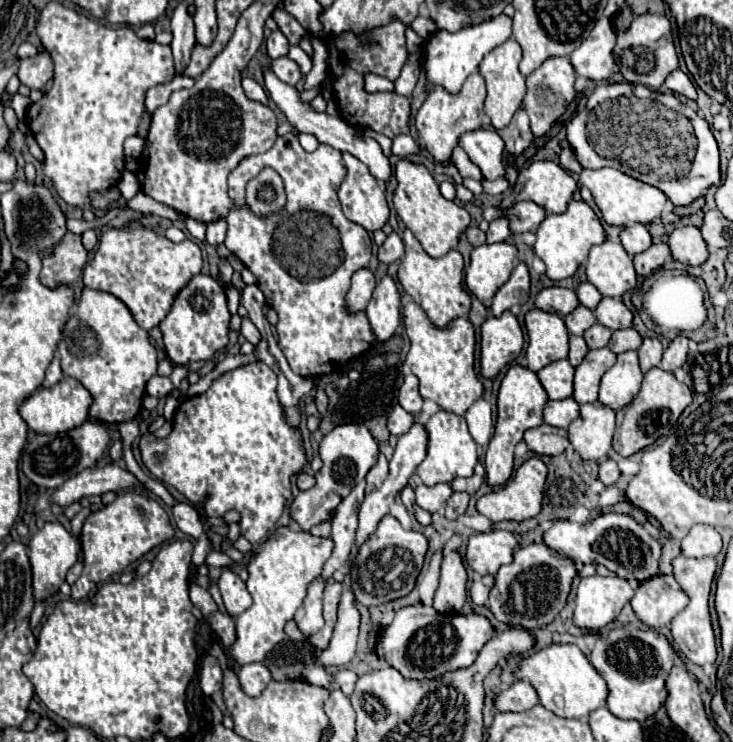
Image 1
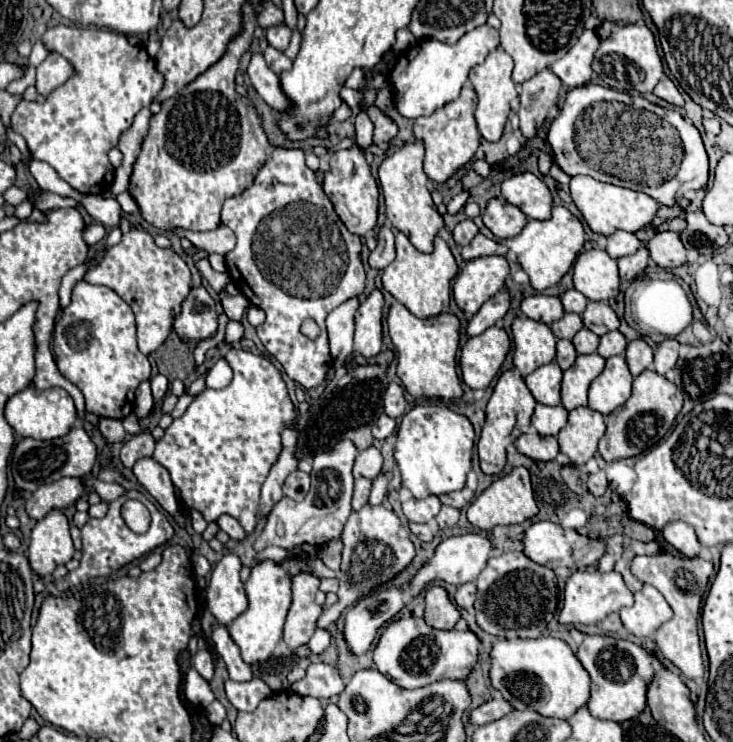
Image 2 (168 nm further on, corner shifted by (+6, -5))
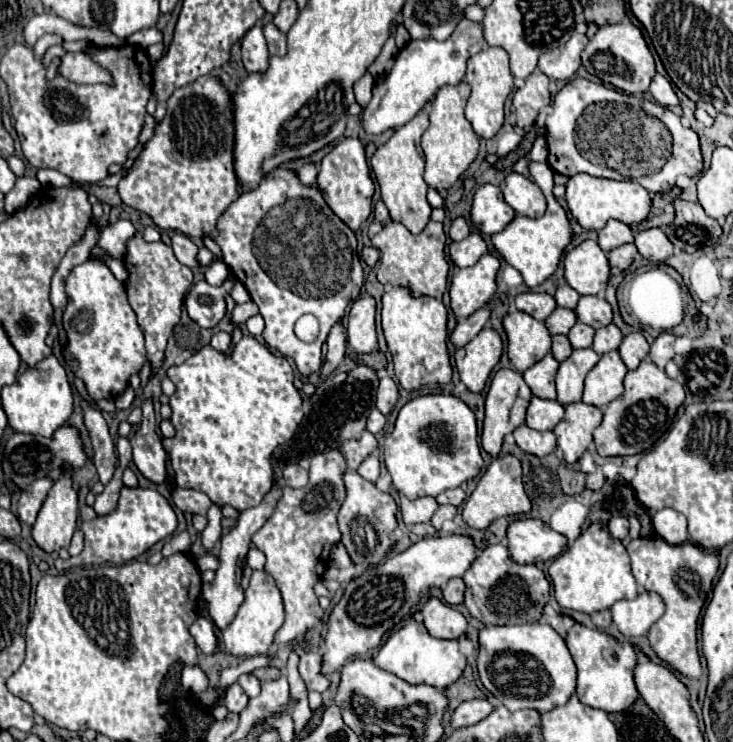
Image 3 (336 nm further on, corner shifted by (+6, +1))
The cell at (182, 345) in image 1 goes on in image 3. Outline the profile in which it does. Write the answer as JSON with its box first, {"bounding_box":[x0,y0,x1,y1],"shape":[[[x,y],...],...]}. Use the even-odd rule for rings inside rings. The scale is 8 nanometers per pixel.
{"bounding_box":[187,280,225,328],"shape":[[[205,280],[197,282],[187,296],[187,312],[201,328],[213,328],[225,316],[225,290]]]}

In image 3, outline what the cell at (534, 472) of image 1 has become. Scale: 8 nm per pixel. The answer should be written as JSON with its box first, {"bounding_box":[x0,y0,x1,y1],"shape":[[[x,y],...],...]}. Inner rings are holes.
{"bounding_box":[463,454,531,530],"shape":[[[505,454],[505,456],[497,456],[495,460],[491,460],[487,472],[481,476],[475,490],[471,492],[471,496],[465,502],[463,520],[471,528],[483,530],[493,520],[497,520],[501,516],[525,514],[529,510],[531,510],[531,502],[529,502],[529,498],[527,498],[527,494],[523,490],[523,482],[521,482],[521,462],[513,454]]]}

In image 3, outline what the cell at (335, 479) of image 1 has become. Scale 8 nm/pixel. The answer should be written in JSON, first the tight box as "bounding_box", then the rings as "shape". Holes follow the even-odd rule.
{"bounding_box":[253,450,347,644],"shape":[[[329,450],[313,456],[309,468],[307,490],[293,490],[289,486],[281,488],[281,498],[271,514],[271,518],[255,532],[253,544],[267,556],[265,572],[273,576],[285,606],[285,622],[275,634],[275,644],[289,644],[295,638],[309,632],[323,616],[317,602],[313,586],[321,580],[329,564],[329,552],[333,544],[341,540],[337,528],[337,512],[345,500],[343,472],[347,470],[345,458],[339,450]]]}

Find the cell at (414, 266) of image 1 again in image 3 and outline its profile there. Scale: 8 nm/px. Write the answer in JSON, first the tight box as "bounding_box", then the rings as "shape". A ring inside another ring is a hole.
{"bounding_box":[371,220,449,296],"shape":[[[387,220],[383,230],[371,242],[381,252],[381,264],[377,270],[377,278],[381,284],[409,286],[415,296],[443,296],[447,288],[449,264],[445,260],[445,232],[441,222],[429,222],[423,232],[411,234],[401,222]]]}

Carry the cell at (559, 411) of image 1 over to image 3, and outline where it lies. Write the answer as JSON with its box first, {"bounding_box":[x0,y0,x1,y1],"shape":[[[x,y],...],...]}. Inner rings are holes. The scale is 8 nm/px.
{"bounding_box":[525,396,565,430],"shape":[[[533,396],[527,408],[525,424],[533,430],[553,430],[565,414],[565,408],[557,400],[543,400]]]}

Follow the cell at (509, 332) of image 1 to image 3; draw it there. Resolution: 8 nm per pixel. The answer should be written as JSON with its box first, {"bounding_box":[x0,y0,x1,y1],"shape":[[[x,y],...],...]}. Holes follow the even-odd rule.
{"bounding_box":[455,328,503,392],"shape":[[[493,328],[481,330],[467,346],[455,350],[455,366],[459,380],[469,392],[481,392],[491,370],[497,366],[503,352],[503,342]]]}

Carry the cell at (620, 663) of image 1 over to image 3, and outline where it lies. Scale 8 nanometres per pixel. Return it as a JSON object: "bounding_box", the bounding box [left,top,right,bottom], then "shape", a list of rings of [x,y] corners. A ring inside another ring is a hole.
{"bounding_box":[565,622,639,712],"shape":[[[575,622],[567,630],[565,642],[577,666],[577,690],[575,692],[581,704],[599,708],[605,712],[623,712],[637,700],[639,692],[633,680],[637,656],[635,656],[631,642],[619,642],[601,630],[587,628],[579,622]]]}

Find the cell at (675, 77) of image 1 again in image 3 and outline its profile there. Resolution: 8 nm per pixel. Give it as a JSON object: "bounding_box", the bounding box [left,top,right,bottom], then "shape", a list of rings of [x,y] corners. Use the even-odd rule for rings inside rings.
{"bounding_box":[649,74,679,108],"shape":[[[655,74],[655,76],[653,76],[651,86],[649,86],[649,92],[651,92],[651,96],[655,98],[655,102],[661,104],[661,106],[671,108],[671,106],[677,106],[677,104],[679,104],[679,98],[677,98],[675,92],[673,92],[673,86],[671,86],[669,80],[663,78],[661,74]]]}

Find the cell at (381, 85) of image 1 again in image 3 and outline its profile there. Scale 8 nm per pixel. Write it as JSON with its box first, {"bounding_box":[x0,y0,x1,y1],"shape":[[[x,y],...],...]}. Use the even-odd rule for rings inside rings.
{"bounding_box":[317,138,375,232],"shape":[[[345,138],[323,158],[319,174],[317,174],[317,188],[325,196],[325,202],[329,204],[329,208],[353,232],[357,232],[359,226],[371,214],[371,198],[375,192],[375,184],[369,176],[369,168],[367,168],[367,160],[365,160],[365,148],[363,148],[361,140]]]}

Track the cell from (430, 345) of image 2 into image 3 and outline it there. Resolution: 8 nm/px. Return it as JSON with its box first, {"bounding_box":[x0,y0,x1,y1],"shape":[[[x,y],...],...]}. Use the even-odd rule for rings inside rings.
{"bounding_box":[381,286,451,390],"shape":[[[407,286],[387,288],[381,298],[381,328],[393,354],[393,372],[405,390],[419,390],[427,384],[451,382],[447,352],[447,310],[441,300],[431,296],[411,296]]]}

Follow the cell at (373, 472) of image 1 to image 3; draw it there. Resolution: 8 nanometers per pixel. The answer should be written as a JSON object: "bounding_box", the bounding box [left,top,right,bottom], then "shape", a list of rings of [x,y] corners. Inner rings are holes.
{"bounding_box":[339,430,377,470],"shape":[[[365,430],[365,432],[361,434],[361,438],[343,442],[343,444],[339,446],[339,450],[341,450],[341,454],[345,456],[347,468],[349,468],[349,470],[357,470],[359,464],[361,464],[371,452],[377,450],[377,440],[375,440],[375,436],[373,436],[371,432]]]}

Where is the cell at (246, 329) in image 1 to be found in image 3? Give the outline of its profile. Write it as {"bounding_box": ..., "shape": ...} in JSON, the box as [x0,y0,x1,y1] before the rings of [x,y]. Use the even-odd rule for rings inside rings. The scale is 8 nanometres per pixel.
{"bounding_box":[205,262,229,286],"shape":[[[213,262],[205,268],[205,280],[213,286],[221,286],[229,274],[229,268],[223,262]]]}

